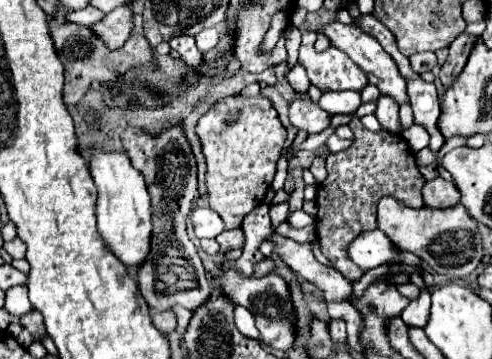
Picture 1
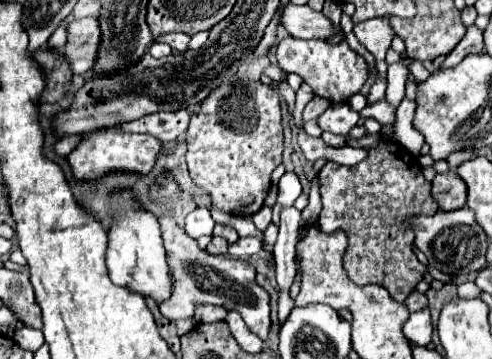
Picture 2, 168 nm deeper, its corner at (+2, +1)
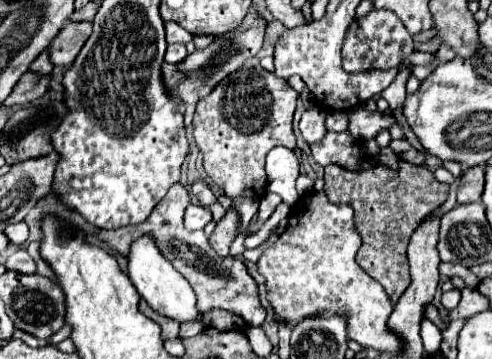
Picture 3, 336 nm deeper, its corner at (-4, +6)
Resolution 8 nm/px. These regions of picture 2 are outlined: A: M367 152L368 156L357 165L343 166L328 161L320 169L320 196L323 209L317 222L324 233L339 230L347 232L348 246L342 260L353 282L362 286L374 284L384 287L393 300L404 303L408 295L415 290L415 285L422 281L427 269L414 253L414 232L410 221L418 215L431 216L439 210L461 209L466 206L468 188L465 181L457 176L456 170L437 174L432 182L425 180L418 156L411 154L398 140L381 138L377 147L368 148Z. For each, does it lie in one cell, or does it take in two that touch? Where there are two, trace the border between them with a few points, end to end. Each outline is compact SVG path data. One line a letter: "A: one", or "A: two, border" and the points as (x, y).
A: two, border (432, 182), (431, 194), (440, 209)

